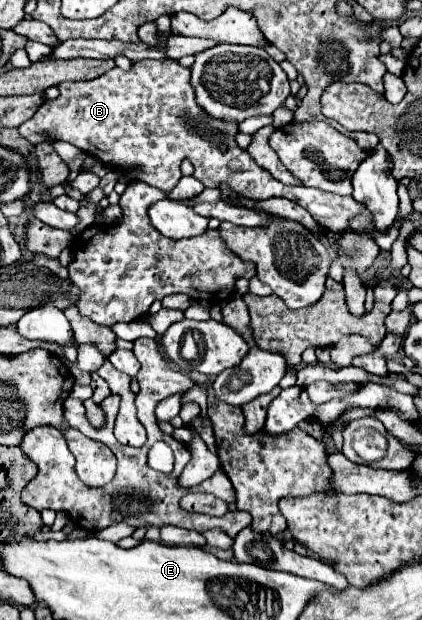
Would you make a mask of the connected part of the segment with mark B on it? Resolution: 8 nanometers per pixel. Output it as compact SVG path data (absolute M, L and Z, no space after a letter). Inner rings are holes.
M133 60L131 70L113 68L105 76L99 76L89 82L63 82L59 86L59 96L51 104L43 104L31 120L19 126L19 134L31 144L43 142L69 142L83 150L89 156L97 156L101 164L111 170L139 170L133 180L151 184L159 190L169 192L181 178L179 166L183 160L191 160L195 168L195 178L203 182L205 188L219 188L219 184L227 184L233 192L247 196L251 200L267 200L273 196L287 198L305 208L317 222L329 226L329 230L339 235L347 226L356 230L369 226L369 212L361 204L357 204L351 196L337 196L329 192L321 192L317 188L307 186L287 186L275 180L267 170L259 168L255 160L251 160L249 152L243 150L235 136L239 134L239 122L223 124L223 120L209 118L199 104L195 102L195 88L191 86L191 70L183 68L177 60ZM205 122L205 130L199 130L197 124Z

